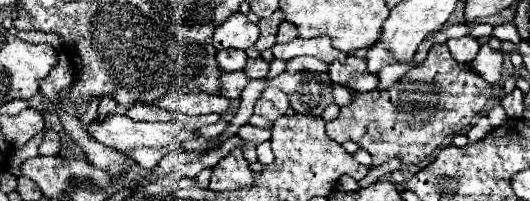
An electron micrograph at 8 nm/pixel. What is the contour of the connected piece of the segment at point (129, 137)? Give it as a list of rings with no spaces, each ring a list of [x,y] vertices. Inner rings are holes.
[[[126,114],[106,116],[102,122],[90,122],[86,132],[100,144],[114,150],[128,148],[166,148],[194,138],[194,130],[170,122],[134,122]]]

